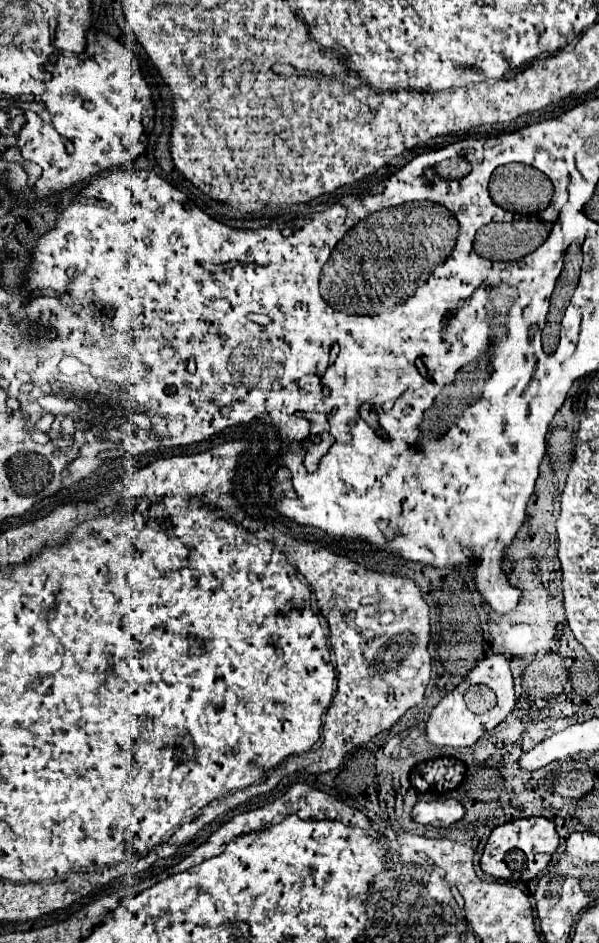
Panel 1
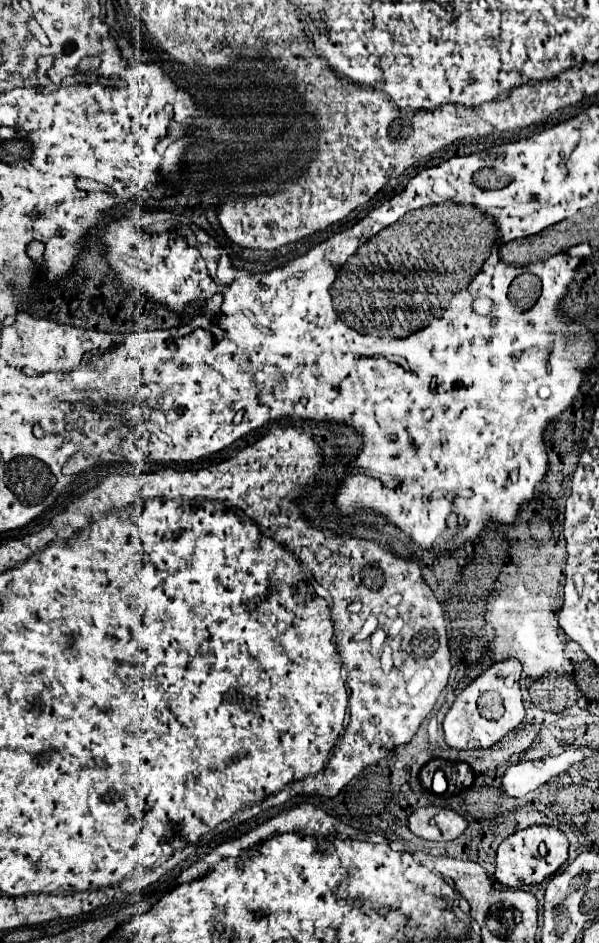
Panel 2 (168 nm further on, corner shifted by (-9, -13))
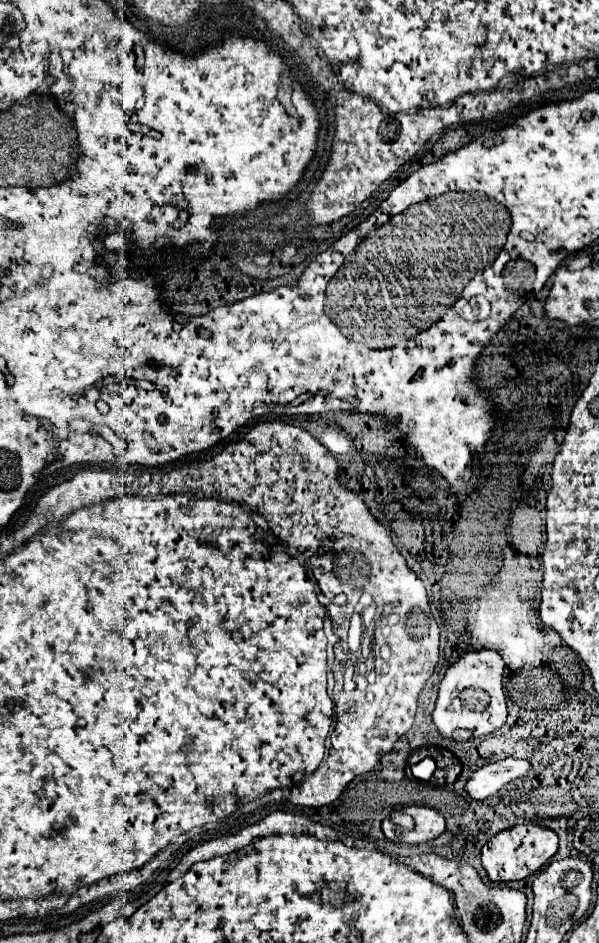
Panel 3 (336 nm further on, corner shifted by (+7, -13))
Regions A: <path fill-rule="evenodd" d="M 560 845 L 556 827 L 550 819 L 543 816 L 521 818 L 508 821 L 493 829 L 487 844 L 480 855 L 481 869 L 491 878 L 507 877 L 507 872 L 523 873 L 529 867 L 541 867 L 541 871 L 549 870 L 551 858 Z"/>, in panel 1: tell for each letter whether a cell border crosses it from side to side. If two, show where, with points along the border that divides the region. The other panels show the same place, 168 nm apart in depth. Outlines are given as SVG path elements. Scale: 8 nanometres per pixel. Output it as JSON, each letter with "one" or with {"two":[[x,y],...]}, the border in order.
{"A":"one"}

